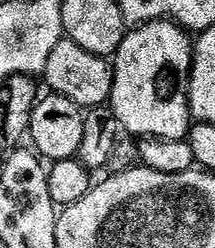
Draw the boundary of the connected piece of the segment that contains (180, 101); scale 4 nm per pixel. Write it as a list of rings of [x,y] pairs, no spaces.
[[[156,21],[154,23],[142,24],[138,29],[128,30],[127,36],[121,41],[119,51],[113,57],[113,70],[115,73],[115,84],[113,85],[113,93],[109,100],[109,106],[112,111],[117,113],[117,121],[120,128],[124,132],[127,131],[131,135],[139,135],[143,139],[181,139],[186,140],[193,126],[193,116],[191,113],[191,65],[193,62],[193,39],[184,28],[178,23],[170,21]]]

